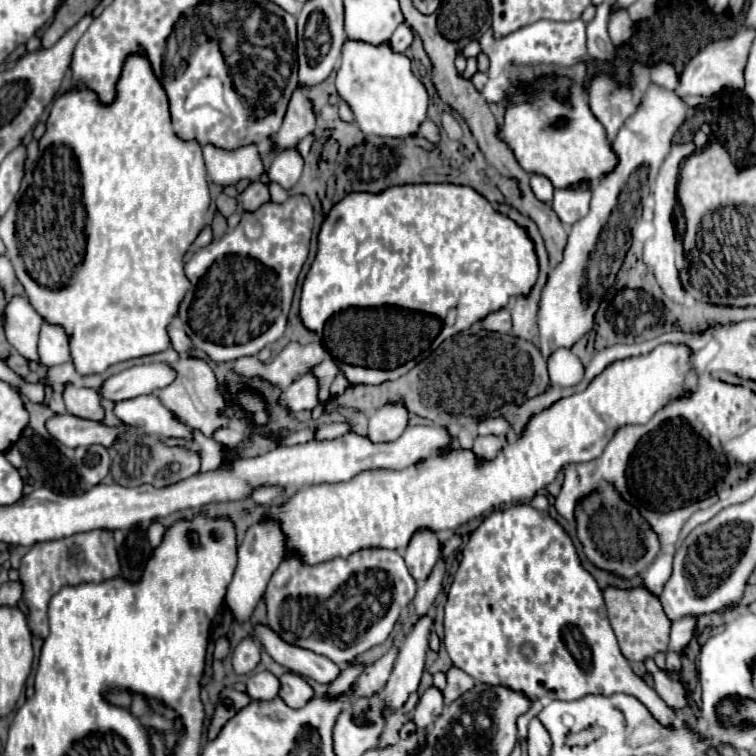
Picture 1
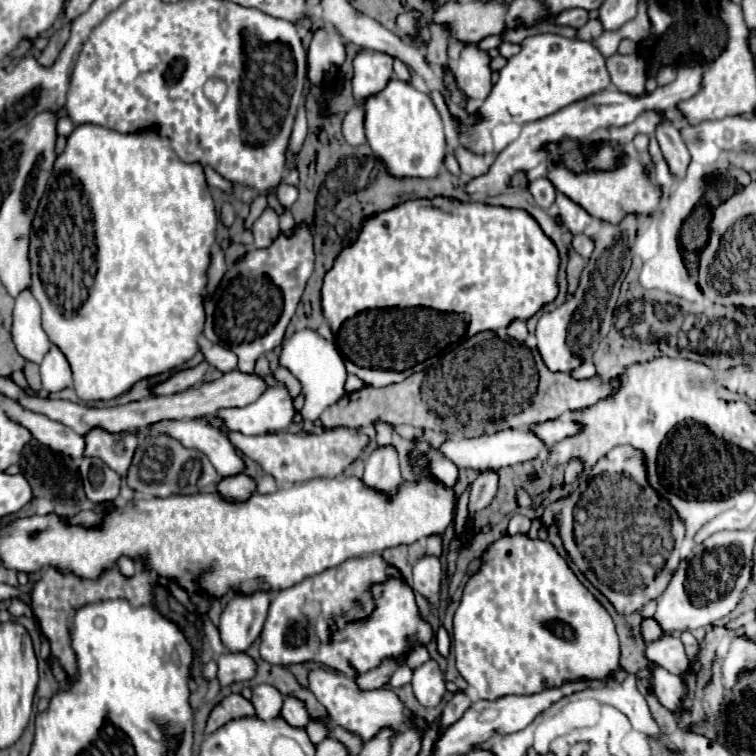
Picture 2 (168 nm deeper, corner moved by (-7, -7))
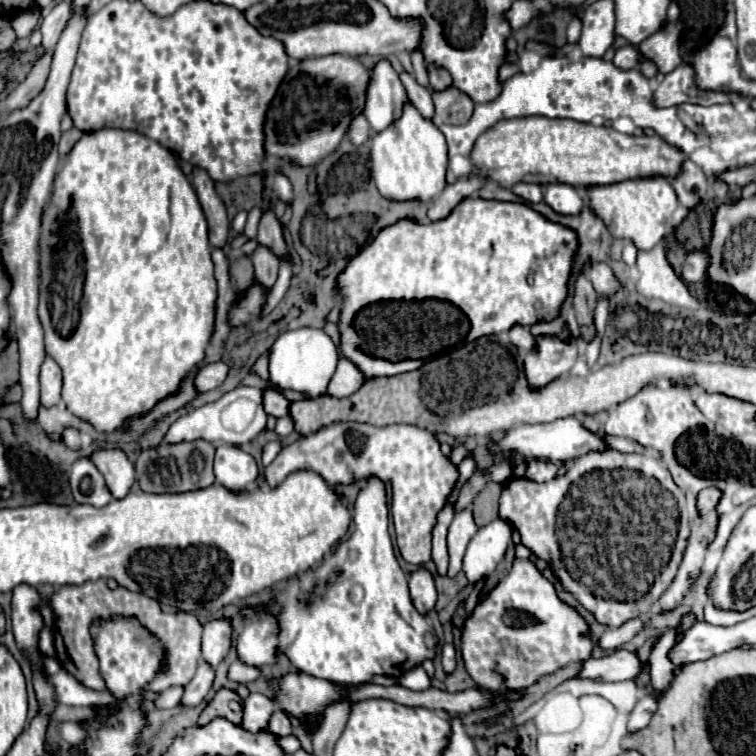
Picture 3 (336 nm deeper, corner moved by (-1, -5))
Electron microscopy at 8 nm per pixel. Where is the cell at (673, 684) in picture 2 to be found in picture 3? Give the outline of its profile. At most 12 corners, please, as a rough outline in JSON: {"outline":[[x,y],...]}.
{"outline":[[660,692],[646,694],[628,716],[628,732],[648,726]]}

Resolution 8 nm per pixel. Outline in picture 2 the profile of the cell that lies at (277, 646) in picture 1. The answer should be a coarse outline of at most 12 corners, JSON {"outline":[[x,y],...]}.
{"outline":[[312,668],[308,688],[330,718],[362,738],[408,720],[388,688],[362,690],[352,678]]}

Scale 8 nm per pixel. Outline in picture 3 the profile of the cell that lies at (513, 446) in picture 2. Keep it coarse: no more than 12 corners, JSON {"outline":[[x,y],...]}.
{"outline":[[574,416],[514,426],[492,444],[530,458],[568,462],[604,452],[602,432]]}

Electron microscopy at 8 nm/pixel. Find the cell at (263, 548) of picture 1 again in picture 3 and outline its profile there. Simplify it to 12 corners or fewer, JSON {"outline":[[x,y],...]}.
{"outline":[[228,620],[204,624],[202,658],[216,668],[230,650]]}

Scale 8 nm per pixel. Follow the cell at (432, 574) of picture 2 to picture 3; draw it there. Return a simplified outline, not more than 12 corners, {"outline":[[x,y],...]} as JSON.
{"outline":[[416,570],[410,596],[416,610],[426,616],[434,610],[436,588],[428,570]]}

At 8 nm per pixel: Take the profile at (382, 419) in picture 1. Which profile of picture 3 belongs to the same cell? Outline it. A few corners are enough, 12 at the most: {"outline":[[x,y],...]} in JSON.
{"outline":[[384,482],[354,532],[272,588],[278,652],[340,684],[434,658],[388,534]]}

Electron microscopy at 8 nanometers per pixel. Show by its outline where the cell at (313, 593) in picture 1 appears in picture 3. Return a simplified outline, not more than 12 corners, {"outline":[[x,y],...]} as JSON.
{"outline":[[272,614],[244,626],[236,638],[238,660],[272,664],[278,624]]}

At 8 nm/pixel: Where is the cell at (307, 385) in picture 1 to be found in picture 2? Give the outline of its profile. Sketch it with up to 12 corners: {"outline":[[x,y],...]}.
{"outline":[[286,386],[244,408],[220,410],[228,430],[252,436],[286,430],[296,410]]}

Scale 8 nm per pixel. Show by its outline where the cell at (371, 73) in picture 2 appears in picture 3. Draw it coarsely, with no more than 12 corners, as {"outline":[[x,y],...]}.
{"outline":[[386,60],[372,70],[364,108],[378,134],[402,116],[406,88]]}

